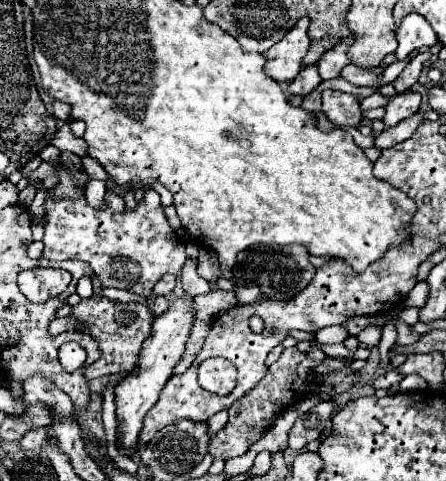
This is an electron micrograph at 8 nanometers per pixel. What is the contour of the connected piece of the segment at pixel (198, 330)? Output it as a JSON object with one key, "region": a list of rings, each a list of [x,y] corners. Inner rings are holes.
{"region":[[[195,321],[195,323],[193,323],[191,337],[189,337],[189,341],[187,341],[187,345],[185,345],[185,353],[183,353],[181,361],[179,361],[179,365],[173,369],[173,373],[181,373],[183,369],[187,369],[187,367],[193,363],[193,359],[195,359],[195,355],[199,353],[201,345],[203,345],[203,339],[207,337],[210,328],[211,323],[207,321]]]}

